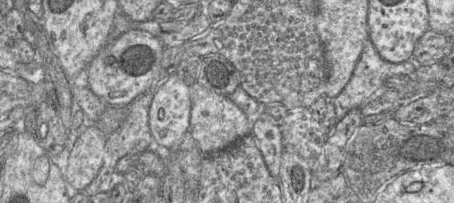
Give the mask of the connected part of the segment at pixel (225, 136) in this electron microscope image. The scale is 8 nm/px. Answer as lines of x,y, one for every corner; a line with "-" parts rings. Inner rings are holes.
196,82
190,86
190,97
192,106
189,131
204,156
222,151
251,133
245,113
228,96
217,94

